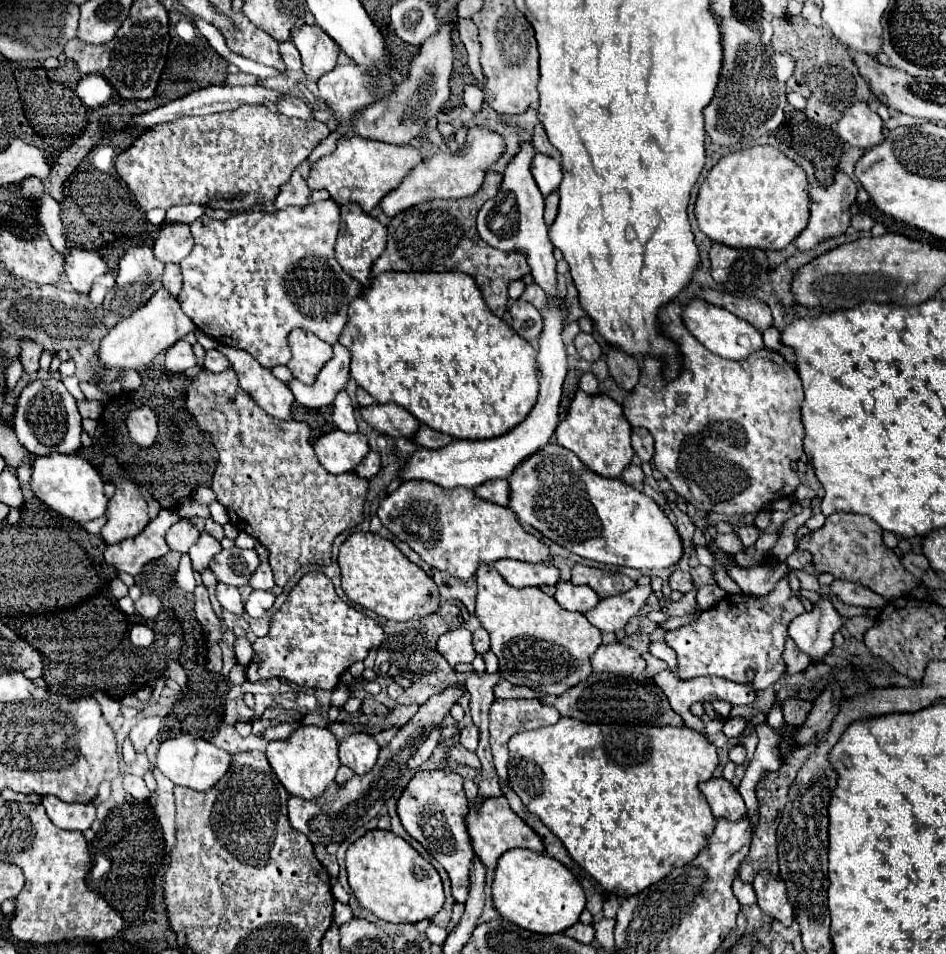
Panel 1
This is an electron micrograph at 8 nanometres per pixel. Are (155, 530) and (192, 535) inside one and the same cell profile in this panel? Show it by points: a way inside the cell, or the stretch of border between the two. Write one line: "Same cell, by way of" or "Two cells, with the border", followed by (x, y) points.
Two cells, with the border (170, 551), (165, 538), (166, 533), (173, 524), (179, 522), (182, 518)

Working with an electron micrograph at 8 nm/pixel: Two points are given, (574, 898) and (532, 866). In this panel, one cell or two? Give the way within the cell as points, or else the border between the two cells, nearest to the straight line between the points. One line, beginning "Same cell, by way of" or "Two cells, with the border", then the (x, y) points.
Same cell, by way of (572, 895)

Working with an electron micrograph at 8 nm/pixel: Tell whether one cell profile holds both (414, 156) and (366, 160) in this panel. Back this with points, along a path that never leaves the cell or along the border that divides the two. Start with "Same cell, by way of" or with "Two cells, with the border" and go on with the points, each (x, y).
Same cell, by way of (390, 159)

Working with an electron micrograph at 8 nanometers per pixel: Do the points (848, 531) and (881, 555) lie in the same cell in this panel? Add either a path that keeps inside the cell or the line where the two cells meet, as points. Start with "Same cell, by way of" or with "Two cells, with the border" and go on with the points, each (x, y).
Same cell, by way of (867, 545)

